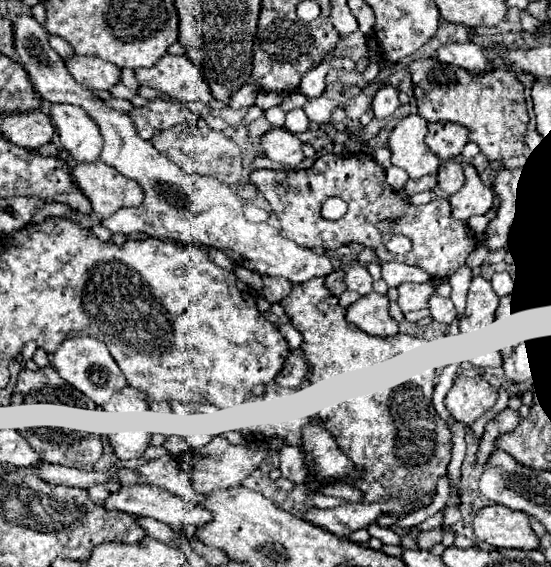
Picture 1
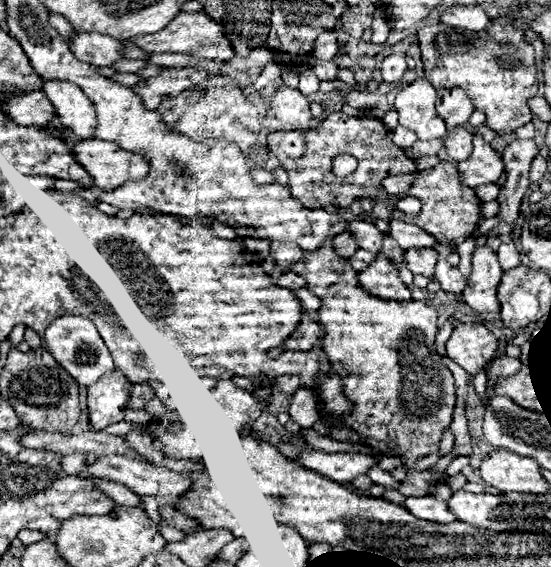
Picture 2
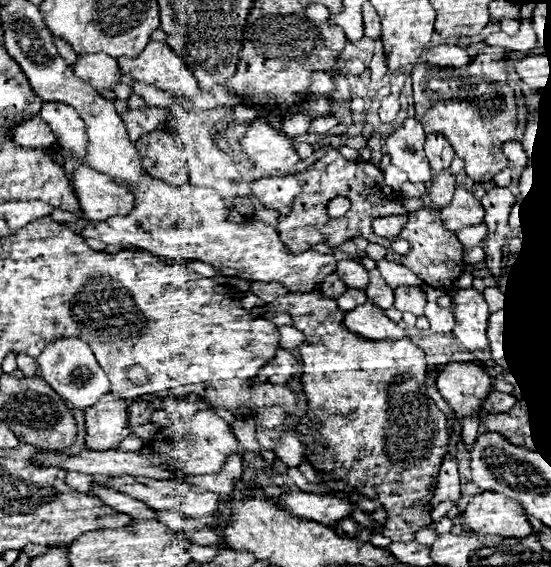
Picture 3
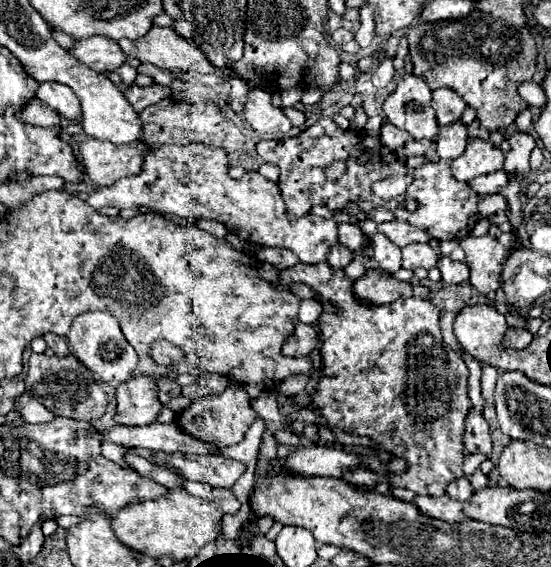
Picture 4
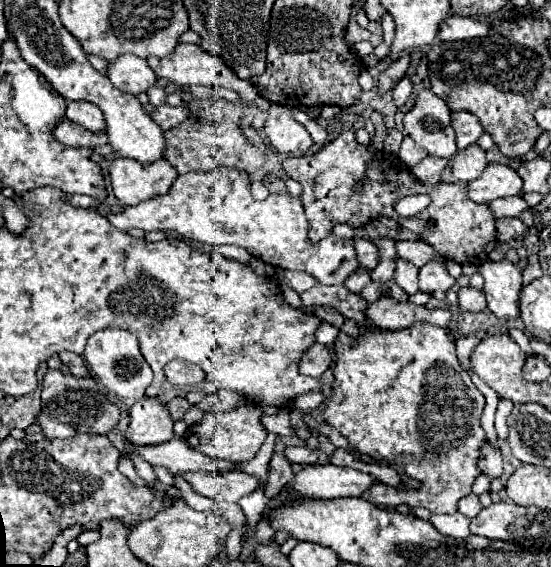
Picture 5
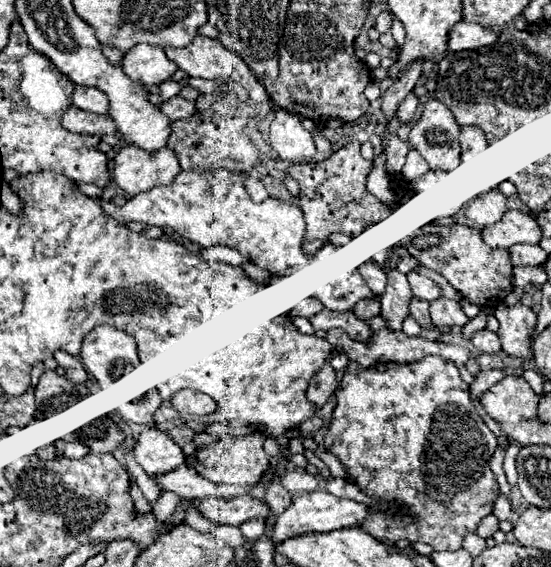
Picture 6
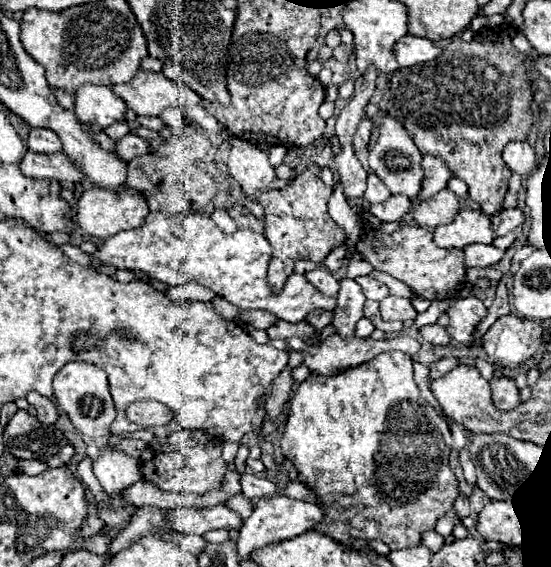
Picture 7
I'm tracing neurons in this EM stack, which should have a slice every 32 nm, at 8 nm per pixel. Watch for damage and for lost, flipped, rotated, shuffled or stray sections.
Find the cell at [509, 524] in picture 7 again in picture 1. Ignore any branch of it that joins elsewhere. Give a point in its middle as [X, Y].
[499, 526]

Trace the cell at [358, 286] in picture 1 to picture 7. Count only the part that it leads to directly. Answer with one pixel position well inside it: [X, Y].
[321, 278]

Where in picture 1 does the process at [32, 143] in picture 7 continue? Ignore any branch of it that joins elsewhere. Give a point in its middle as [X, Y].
[80, 137]

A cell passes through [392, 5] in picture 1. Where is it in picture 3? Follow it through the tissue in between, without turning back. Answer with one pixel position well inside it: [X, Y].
[408, 20]

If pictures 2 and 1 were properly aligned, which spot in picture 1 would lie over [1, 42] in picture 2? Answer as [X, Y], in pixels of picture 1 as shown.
[5, 68]

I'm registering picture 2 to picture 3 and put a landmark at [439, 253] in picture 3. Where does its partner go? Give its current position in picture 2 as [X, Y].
[453, 211]

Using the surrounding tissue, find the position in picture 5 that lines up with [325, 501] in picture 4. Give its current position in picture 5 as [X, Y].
[349, 520]

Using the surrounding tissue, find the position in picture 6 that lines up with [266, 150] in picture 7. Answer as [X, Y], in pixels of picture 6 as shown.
[306, 125]

